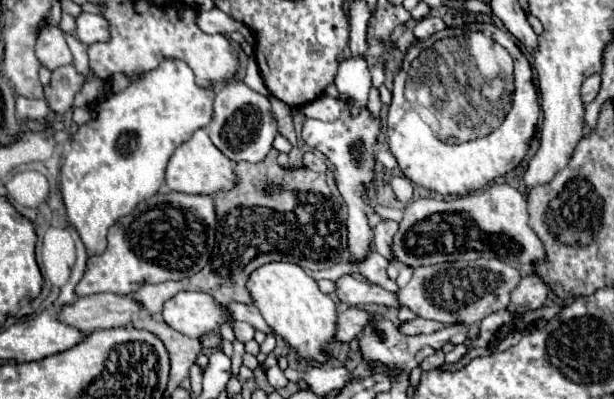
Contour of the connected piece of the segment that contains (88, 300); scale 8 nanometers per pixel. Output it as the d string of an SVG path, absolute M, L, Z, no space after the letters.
M98 293L78 297L72 305L64 305L58 311L58 319L64 325L72 325L82 331L96 331L128 325L132 313L136 311L140 311L140 305L128 295Z

